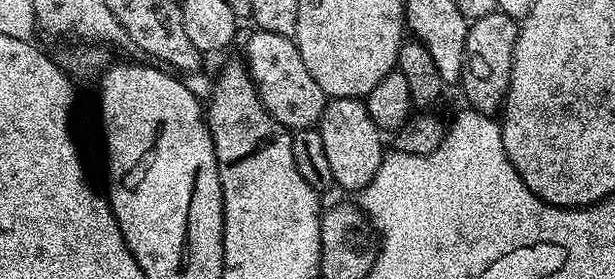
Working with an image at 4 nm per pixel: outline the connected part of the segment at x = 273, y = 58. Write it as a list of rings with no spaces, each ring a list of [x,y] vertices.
[[[259,30],[253,33],[248,40],[246,67],[252,75],[252,83],[256,85],[256,93],[259,94],[266,110],[286,129],[317,127],[326,97],[322,86],[318,86],[310,70],[306,70],[306,62],[302,62],[302,54],[295,39]]]

